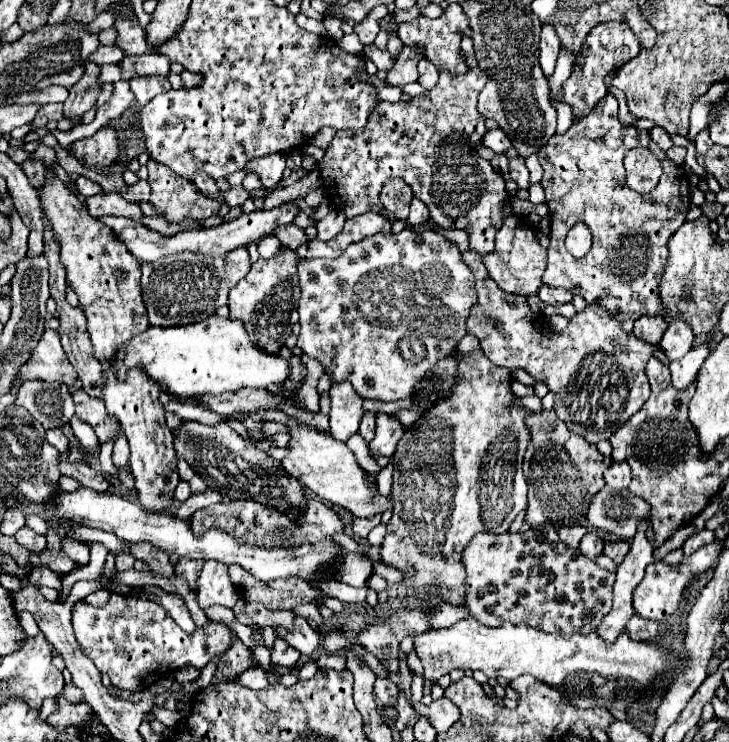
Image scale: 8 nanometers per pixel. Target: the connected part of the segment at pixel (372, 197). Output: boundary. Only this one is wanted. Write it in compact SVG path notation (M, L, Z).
M479 66L469 67L464 76L452 76L442 67L438 84L408 102L380 102L374 112L368 118L368 124L364 128L354 130L338 130L332 144L326 150L326 156L320 160L318 170L324 182L324 190L332 204L346 214L346 218L354 218L358 214L366 212L382 212L384 206L380 204L378 192L382 184L394 176L404 178L412 190L414 196L420 198L428 210L434 224L438 224L444 230L464 230L468 232L470 248L478 254L486 256L494 248L494 236L504 224L508 216L512 216L510 210L510 196L504 190L504 178L496 174L490 162L480 158L476 154L476 144L482 142L482 136L486 132L484 120L476 110L476 100L484 88L488 77Z

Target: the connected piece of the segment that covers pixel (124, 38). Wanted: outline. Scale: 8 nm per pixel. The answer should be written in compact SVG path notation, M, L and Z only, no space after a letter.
M136 14L132 16L118 16L114 20L114 28L118 30L118 38L116 38L116 46L124 48L124 54L132 56L132 54L156 54L156 48L152 48L144 36L144 28L138 24Z

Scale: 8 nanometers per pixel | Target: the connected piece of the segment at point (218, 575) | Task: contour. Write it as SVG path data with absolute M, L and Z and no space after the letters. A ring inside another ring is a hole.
M216 560L204 562L204 568L196 580L196 590L200 608L208 608L212 604L222 604L226 608L232 608L240 598L236 586L228 576L228 568Z

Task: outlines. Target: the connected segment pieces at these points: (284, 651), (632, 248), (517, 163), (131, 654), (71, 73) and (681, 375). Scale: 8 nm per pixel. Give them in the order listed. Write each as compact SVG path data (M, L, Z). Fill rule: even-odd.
M278 638L274 642L274 648L272 648L272 664L276 666L282 666L282 668L294 668L298 658L300 658L300 652L296 652L296 648L292 648L286 640Z
M608 94L586 118L574 122L564 134L554 134L548 144L538 152L538 160L544 168L544 178L540 184L546 192L552 230L548 246L548 268L542 276L542 282L546 286L566 288L572 294L580 294L586 304L604 306L620 322L630 318L638 320L644 314L664 314L664 304L656 294L656 288L666 268L668 238L686 222L686 212L690 206L690 184L684 168L674 164L660 148L654 150L664 168L660 184L650 194L638 194L626 186L622 158L632 146L632 132L628 130L632 130L632 126L624 128L618 122L618 100ZM576 222L584 222L592 232L592 248L584 258L574 258L564 248L564 238Z
M514 156L508 160L508 164L510 164L510 178L516 180L520 188L528 188L528 168L524 164L524 158Z
M112 594L100 608L90 606L84 600L76 602L72 624L78 644L96 668L106 672L116 688L134 692L152 686L156 680L182 666L196 666L202 670L236 640L229 628L212 620L208 620L206 626L196 628L192 634L186 634L158 602L122 594Z
M74 66L72 70L66 70L66 72L60 72L60 74L54 74L54 76L44 78L44 80L36 86L36 90L44 88L44 86L50 86L50 84L58 84L58 86L64 86L64 88L70 90L70 88L82 78L82 74L84 74L84 68L82 68L82 66Z
M700 342L684 358L670 362L668 368L670 368L670 376L672 376L674 388L684 390L696 378L696 372L702 368L702 364L708 358L708 354L710 354L708 352L708 344Z

